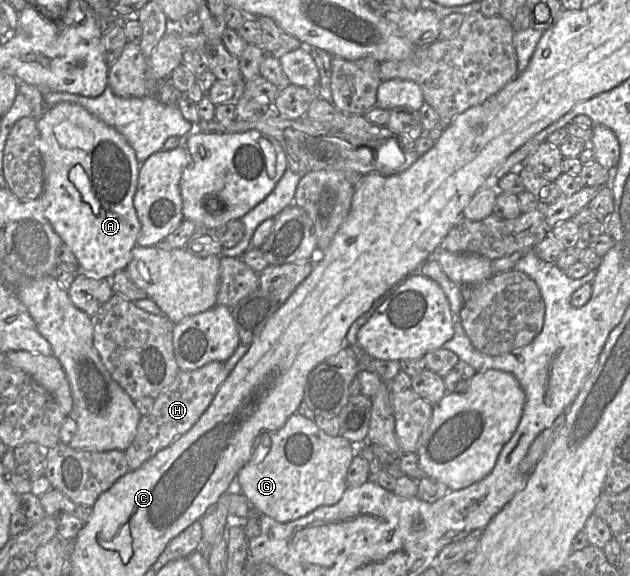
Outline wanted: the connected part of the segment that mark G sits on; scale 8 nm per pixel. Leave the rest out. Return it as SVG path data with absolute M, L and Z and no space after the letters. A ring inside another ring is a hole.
M297 413L269 436L271 446L263 460L252 458L237 475L238 490L251 508L279 523L288 523L341 500L348 487L347 471L356 455L354 444L341 435L324 433L314 421Z

